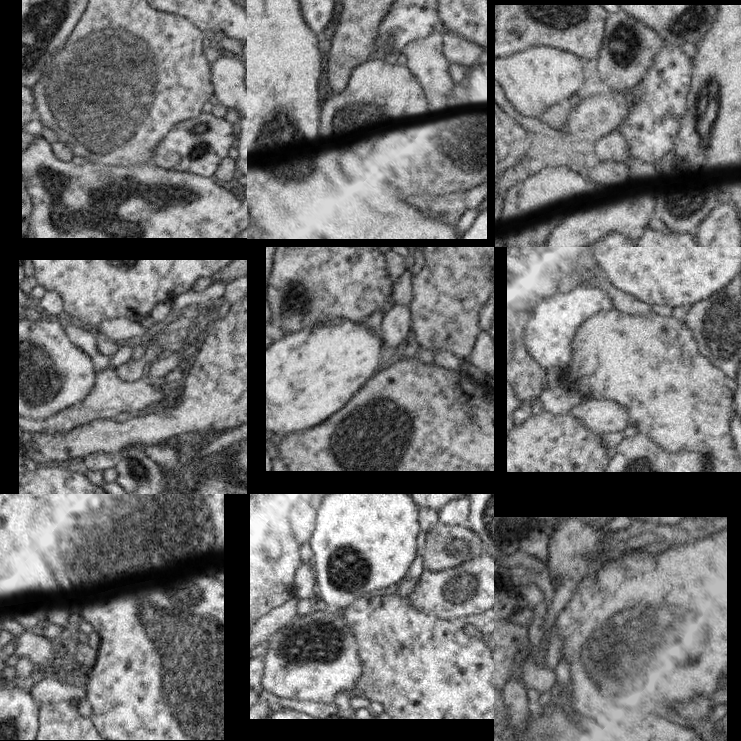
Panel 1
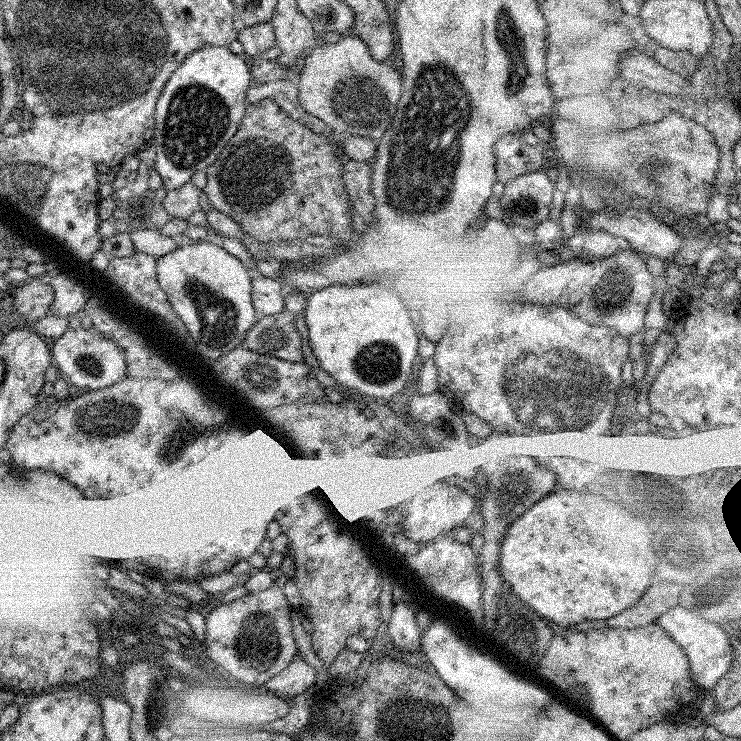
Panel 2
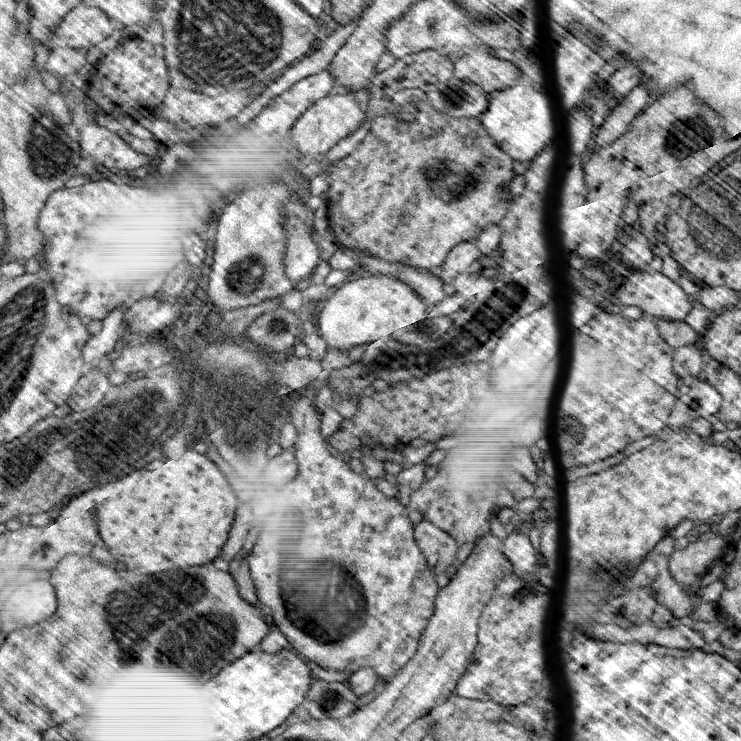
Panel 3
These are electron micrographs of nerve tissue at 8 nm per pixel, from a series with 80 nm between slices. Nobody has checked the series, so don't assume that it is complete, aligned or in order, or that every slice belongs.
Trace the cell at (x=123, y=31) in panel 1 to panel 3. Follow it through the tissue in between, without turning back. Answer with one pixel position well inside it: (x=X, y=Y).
(x=610, y=385)

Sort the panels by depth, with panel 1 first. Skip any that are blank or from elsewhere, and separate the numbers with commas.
1, 2, 3

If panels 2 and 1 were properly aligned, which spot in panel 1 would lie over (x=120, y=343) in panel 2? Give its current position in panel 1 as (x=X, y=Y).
(x=175, y=131)

